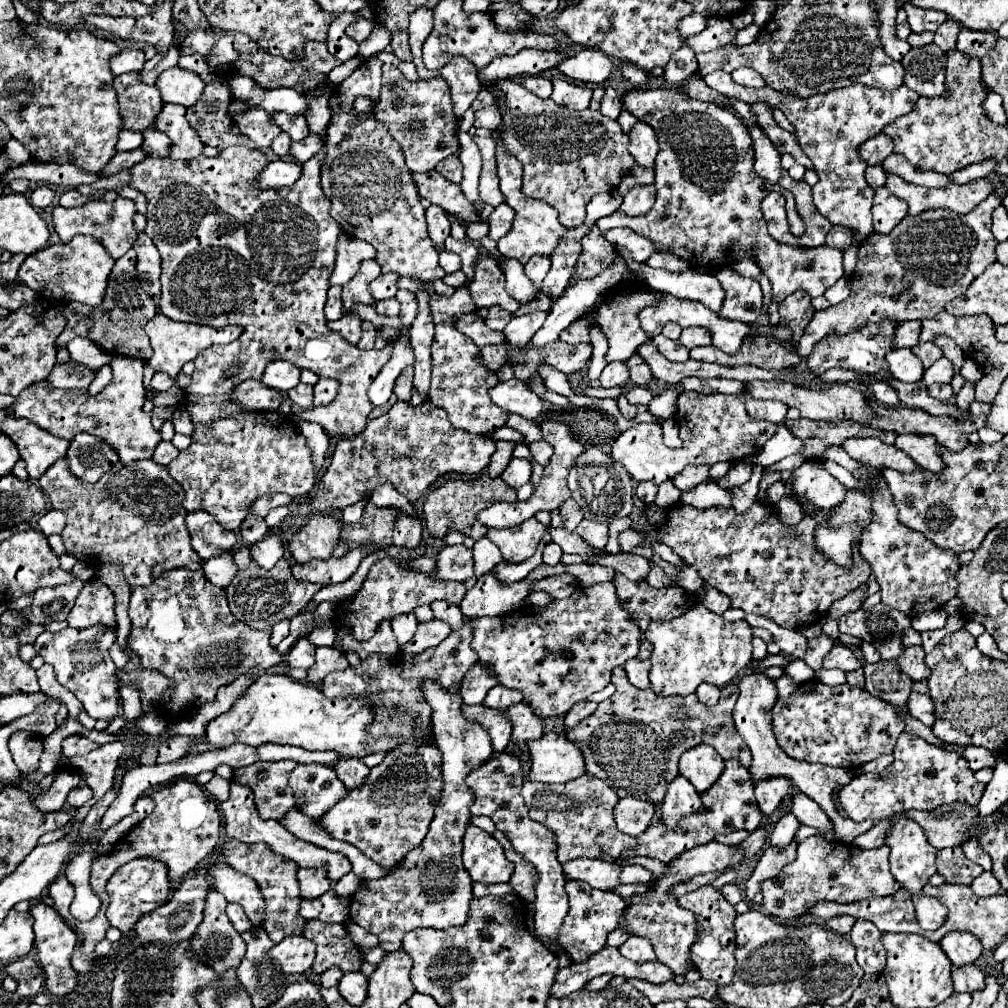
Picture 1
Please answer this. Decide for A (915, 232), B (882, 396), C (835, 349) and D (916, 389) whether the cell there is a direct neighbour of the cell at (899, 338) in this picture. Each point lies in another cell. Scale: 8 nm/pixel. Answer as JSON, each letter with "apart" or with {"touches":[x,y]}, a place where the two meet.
{"A":{"touches":[909,320]},"B":"apart","C":{"touches":[893,334]},"D":"apart"}

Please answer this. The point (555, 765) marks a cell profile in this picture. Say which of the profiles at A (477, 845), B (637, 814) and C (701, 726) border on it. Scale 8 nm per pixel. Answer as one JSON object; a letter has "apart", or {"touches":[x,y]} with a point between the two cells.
{"A":"apart","B":"apart","C":{"touches":[577,747]}}

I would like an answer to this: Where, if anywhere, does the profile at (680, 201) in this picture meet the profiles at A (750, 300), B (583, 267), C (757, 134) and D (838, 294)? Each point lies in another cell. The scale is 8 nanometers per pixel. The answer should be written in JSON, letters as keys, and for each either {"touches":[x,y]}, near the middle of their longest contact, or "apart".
{"A":{"touches":[722,268]},"B":{"touches":[599,228]},"C":{"touches":[753,154]},"D":{"touches":[832,285]}}

